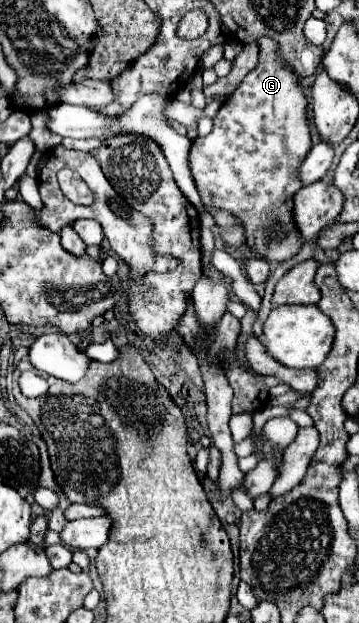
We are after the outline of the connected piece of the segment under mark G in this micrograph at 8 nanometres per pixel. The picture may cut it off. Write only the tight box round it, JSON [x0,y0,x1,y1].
[189,37,311,263]

